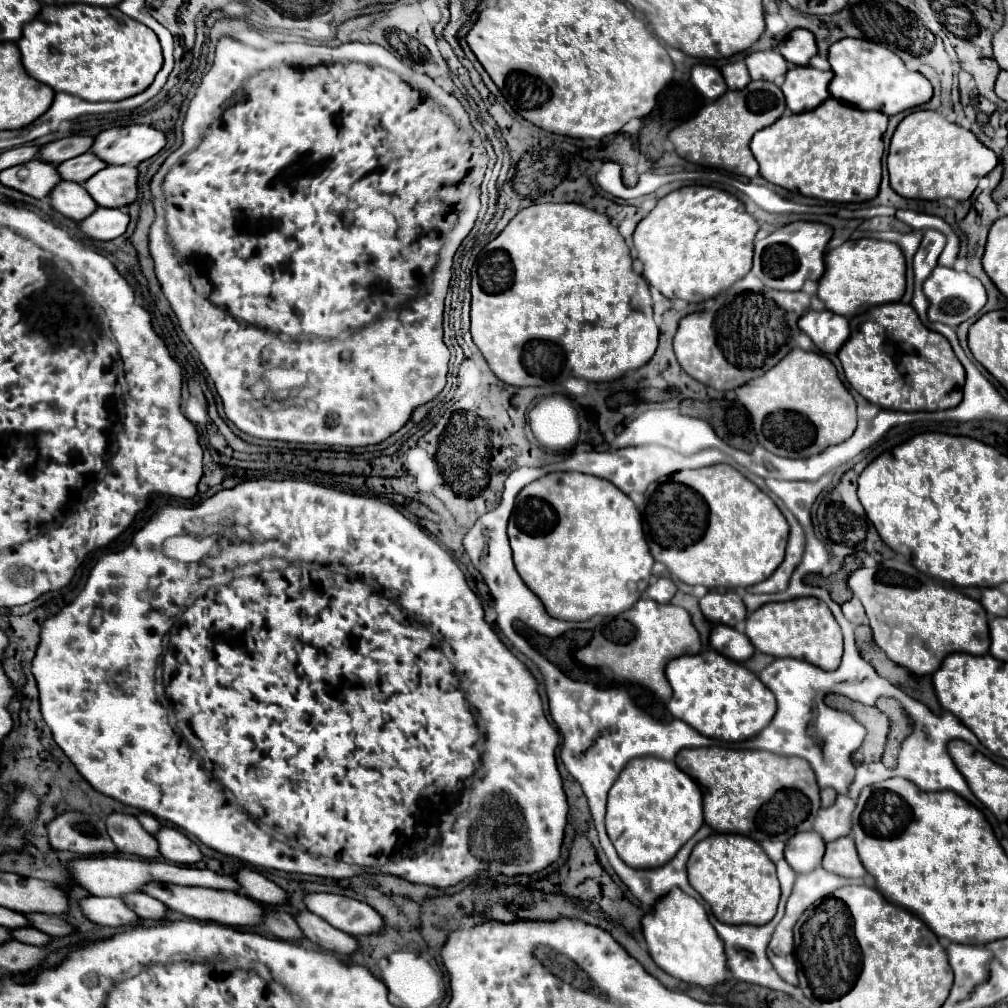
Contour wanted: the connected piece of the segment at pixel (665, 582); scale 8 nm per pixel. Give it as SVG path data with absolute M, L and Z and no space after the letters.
M658 578L652 586L648 586L646 596L656 600L656 602L670 602L676 594L676 584L670 578Z

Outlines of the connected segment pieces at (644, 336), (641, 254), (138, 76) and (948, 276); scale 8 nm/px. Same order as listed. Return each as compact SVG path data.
M543 203L534 204L518 212L510 224L498 234L496 240L486 244L476 258L472 268L472 338L474 344L484 354L492 372L506 384L512 386L544 386L552 382L560 382L568 376L584 378L588 382L612 382L618 380L628 370L636 370L644 366L656 352L658 346L658 328L652 320L652 298L648 290L648 282L632 270L630 250L620 236L620 232L610 224L608 216L588 210L576 203Z
M686 186L658 200L656 208L638 224L634 232L634 246L638 250L638 260L644 266L644 276L650 286L658 288L670 300L684 298L686 302L700 302L702 298L712 298L720 290L732 286L746 274L755 277L757 288L754 292L764 286L762 280L752 272L752 246L756 232L758 222L730 192L714 186Z
M90 4L42 6L40 14L24 24L22 38L16 44L32 78L56 92L68 92L90 102L115 102L136 96L152 84L162 68L158 36L118 12L118 8Z
M936 266L934 272L930 274L930 278L924 282L924 294L930 300L928 318L932 322L942 322L952 328L960 326L968 318L976 316L982 310L982 306L986 304L986 290L978 278L970 276L968 272L956 272L952 268L942 268L942 266Z

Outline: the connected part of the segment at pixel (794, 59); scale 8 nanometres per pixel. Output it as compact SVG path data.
M802 28L792 30L788 34L788 38L780 44L780 52L782 52L782 56L786 56L786 60L790 64L808 66L810 58L816 56L816 52L818 52L816 38L808 30L802 30Z

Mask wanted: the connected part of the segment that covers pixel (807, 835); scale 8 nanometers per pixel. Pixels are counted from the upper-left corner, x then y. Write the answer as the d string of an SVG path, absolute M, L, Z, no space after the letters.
M814 830L796 832L794 838L786 842L784 858L794 868L794 872L806 874L820 866L824 850L826 850L826 842Z

